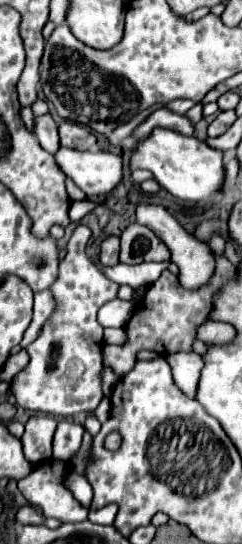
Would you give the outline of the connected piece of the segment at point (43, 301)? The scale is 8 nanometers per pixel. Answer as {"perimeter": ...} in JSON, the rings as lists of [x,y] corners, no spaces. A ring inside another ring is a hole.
{"perimeter":[[[48,290],[38,292],[38,294],[34,296],[34,316],[32,316],[32,322],[30,322],[26,334],[24,334],[22,342],[20,342],[22,348],[26,348],[30,342],[36,340],[36,336],[38,336],[42,324],[46,322],[46,318],[50,318],[50,312],[54,312],[54,298],[50,296]]]}

